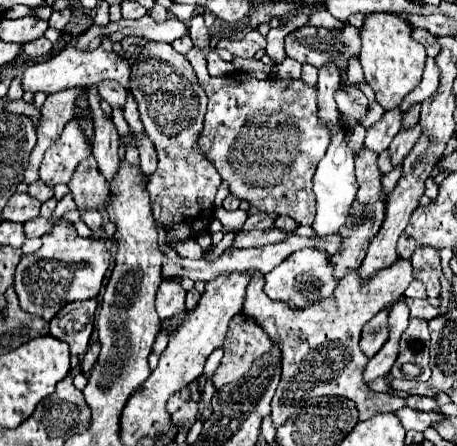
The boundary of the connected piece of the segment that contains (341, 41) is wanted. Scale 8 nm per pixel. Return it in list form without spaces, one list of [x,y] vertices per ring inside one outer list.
[[[344,24],[340,32],[316,26],[304,26],[290,32],[284,38],[286,56],[300,64],[312,64],[320,68],[324,62],[334,60],[340,68],[350,56],[360,54],[360,30],[352,24]]]

